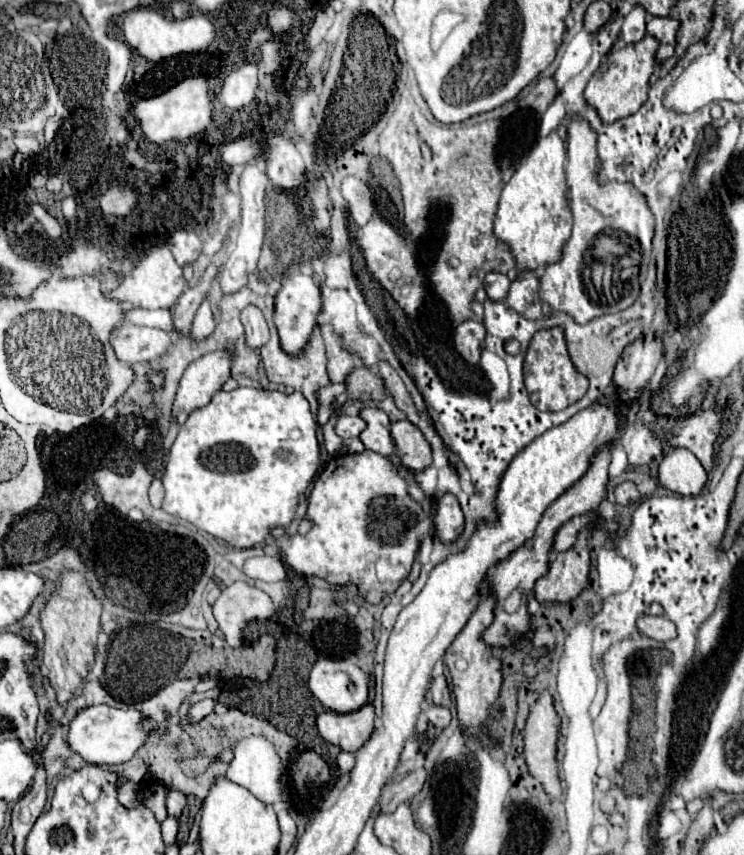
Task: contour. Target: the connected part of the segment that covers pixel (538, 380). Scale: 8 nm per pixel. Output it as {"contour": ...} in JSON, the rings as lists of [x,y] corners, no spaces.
{"contour":[[[560,328],[540,330],[532,338],[530,348],[526,352],[526,360],[524,360],[524,384],[530,394],[530,402],[538,410],[562,410],[586,394],[588,380],[580,372],[576,372],[568,356],[566,340]]]}

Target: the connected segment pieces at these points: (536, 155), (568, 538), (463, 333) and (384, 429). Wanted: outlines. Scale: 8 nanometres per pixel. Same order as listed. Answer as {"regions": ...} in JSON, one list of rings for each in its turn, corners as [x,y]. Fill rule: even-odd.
{"regions":[[[[554,130],[546,138],[538,140],[536,148],[528,156],[528,162],[514,172],[502,190],[494,220],[494,236],[512,252],[518,272],[536,272],[538,268],[556,264],[562,258],[562,250],[572,228],[572,216],[566,200],[568,186],[564,160],[566,140]]],[[[574,516],[566,524],[562,524],[558,528],[558,532],[554,534],[552,552],[564,552],[564,550],[572,548],[572,544],[576,542],[576,534],[582,530],[582,526],[586,526],[590,522],[592,522],[592,516]]],[[[472,318],[466,322],[460,322],[456,326],[454,332],[454,346],[458,350],[458,354],[468,362],[468,364],[478,364],[480,360],[480,346],[484,340],[484,324],[482,322],[474,322]]],[[[362,408],[360,418],[366,422],[366,428],[358,436],[364,446],[382,456],[390,456],[394,452],[394,440],[390,436],[390,420],[386,412],[378,408]]]]}

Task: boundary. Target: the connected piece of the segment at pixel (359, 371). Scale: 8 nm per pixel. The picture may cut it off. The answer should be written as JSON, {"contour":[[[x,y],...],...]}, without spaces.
{"contour":[[[354,368],[346,380],[346,392],[348,392],[348,400],[358,400],[358,402],[366,402],[370,400],[384,400],[386,398],[386,390],[384,390],[384,382],[370,370],[370,368]]]}

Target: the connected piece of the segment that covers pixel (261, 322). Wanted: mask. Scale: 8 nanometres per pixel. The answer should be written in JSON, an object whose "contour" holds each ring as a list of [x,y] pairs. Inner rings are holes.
{"contour":[[[250,304],[250,306],[246,306],[242,310],[240,320],[242,320],[244,330],[246,330],[246,344],[252,350],[264,346],[266,340],[268,340],[268,326],[266,326],[266,320],[264,320],[262,310]]]}

